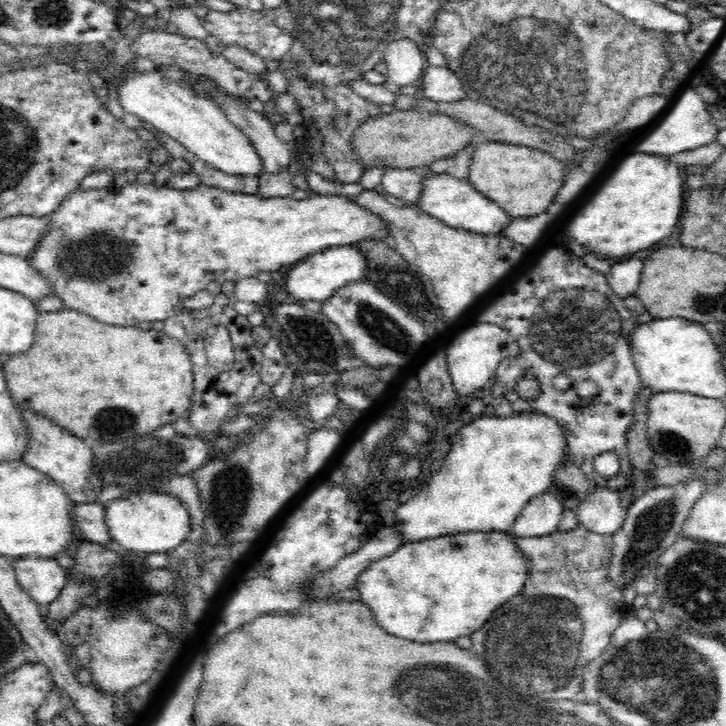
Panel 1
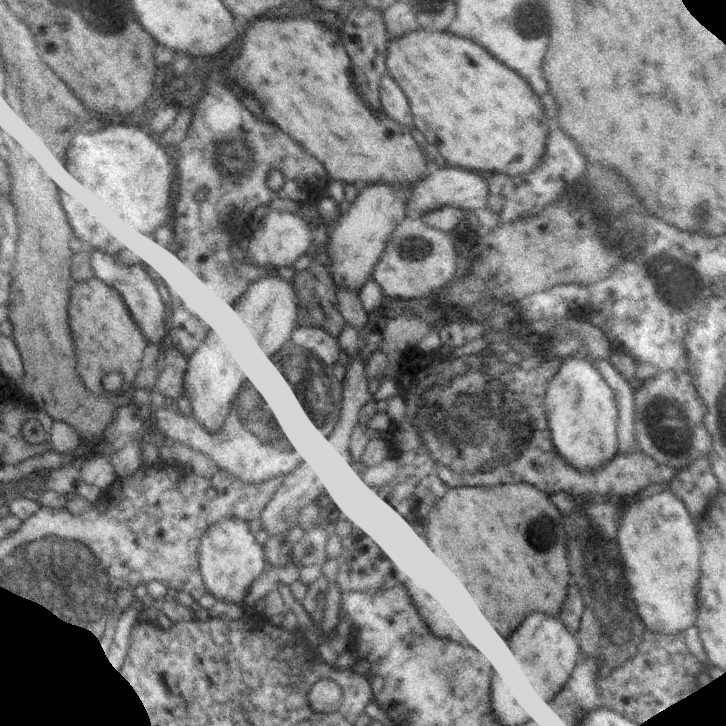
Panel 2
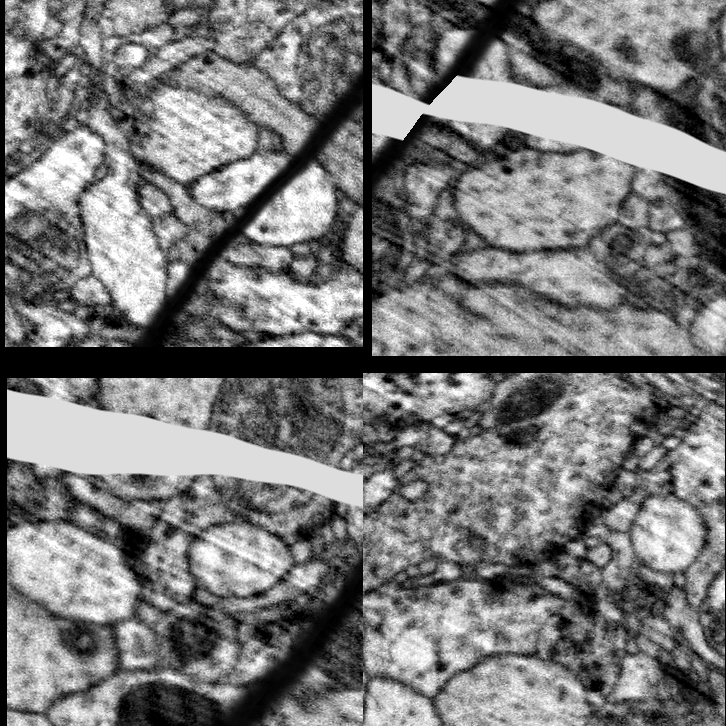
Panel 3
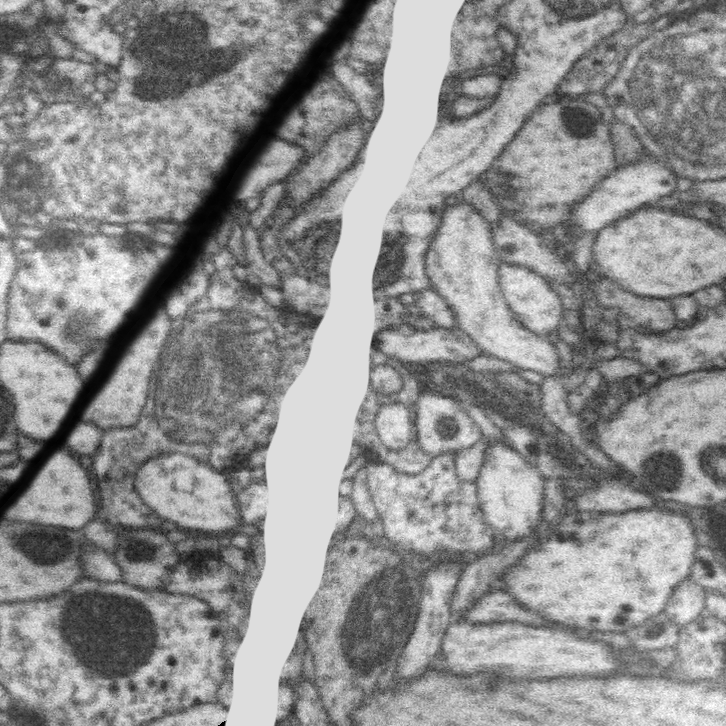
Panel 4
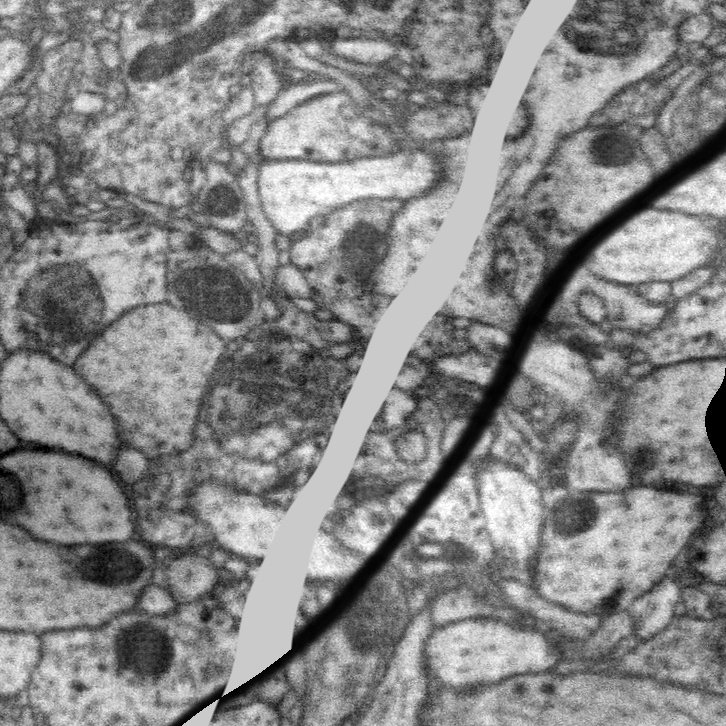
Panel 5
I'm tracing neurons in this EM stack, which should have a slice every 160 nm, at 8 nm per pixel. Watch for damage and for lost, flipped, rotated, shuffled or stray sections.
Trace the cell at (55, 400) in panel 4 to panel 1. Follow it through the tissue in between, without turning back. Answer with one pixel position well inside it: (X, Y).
(4, 322)

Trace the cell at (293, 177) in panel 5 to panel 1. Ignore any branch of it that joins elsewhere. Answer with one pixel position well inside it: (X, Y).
(199, 123)

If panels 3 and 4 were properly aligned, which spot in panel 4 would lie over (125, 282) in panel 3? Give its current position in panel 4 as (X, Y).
(455, 299)

